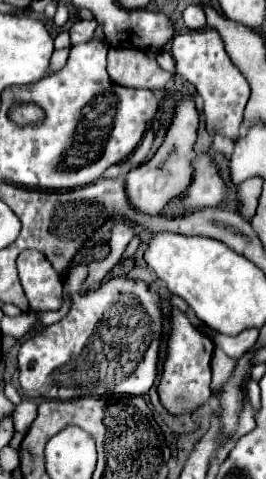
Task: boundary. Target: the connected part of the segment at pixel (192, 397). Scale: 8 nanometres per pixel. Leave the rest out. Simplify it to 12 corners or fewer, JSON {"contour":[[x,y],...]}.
{"contour":[[172,313],[158,395],[170,413],[210,391],[214,343]]}

